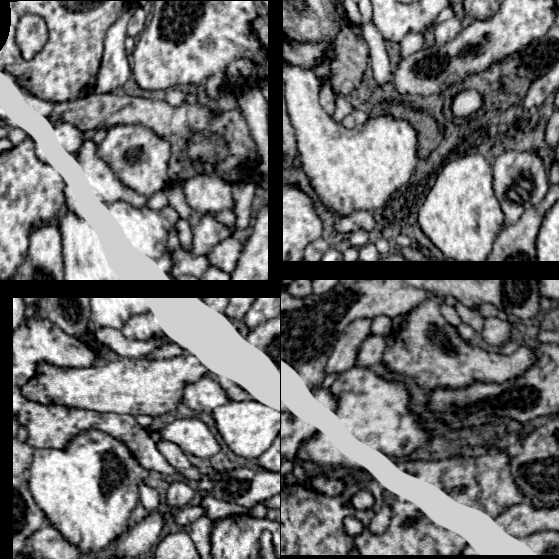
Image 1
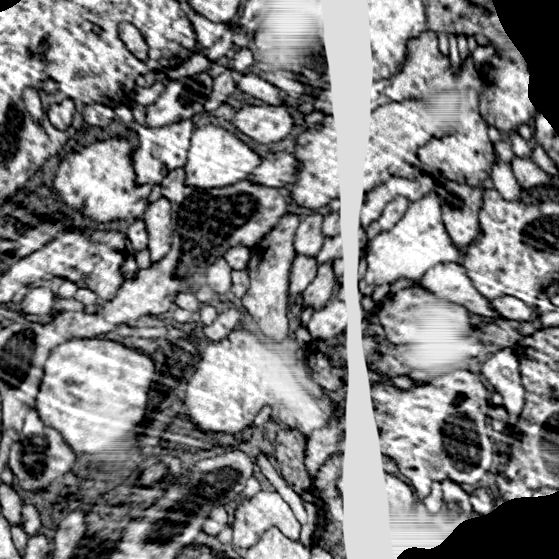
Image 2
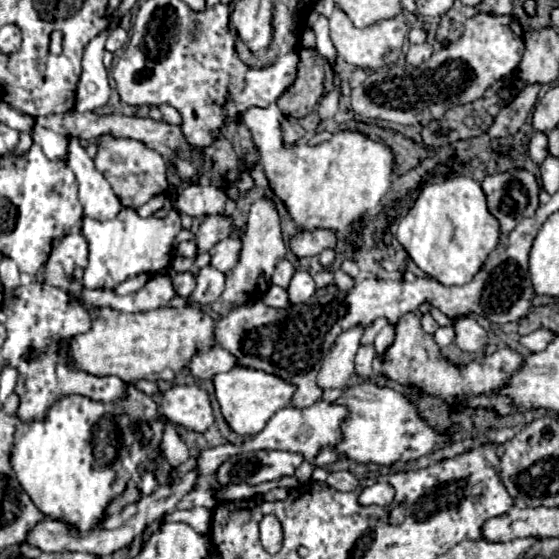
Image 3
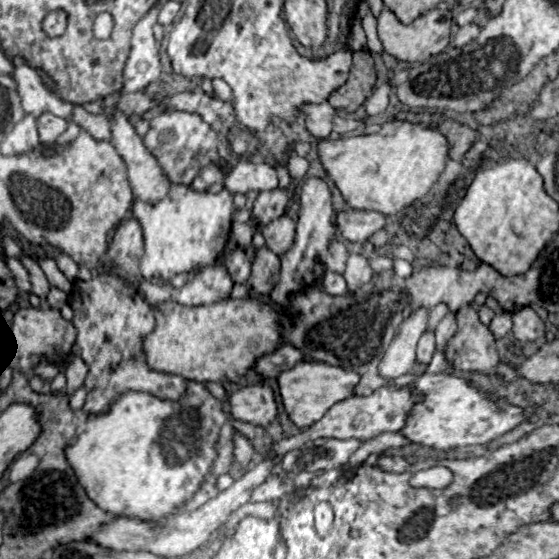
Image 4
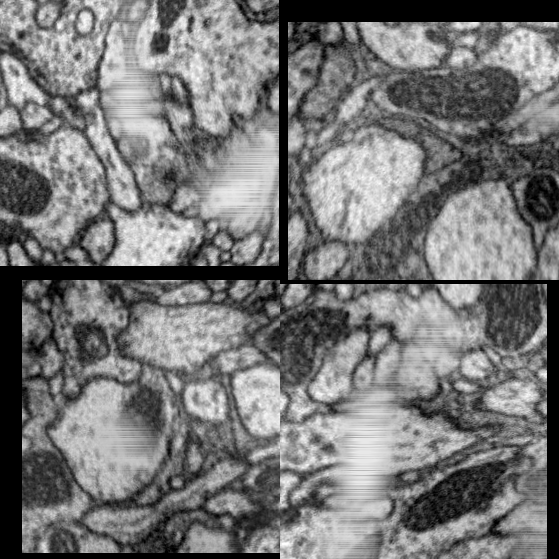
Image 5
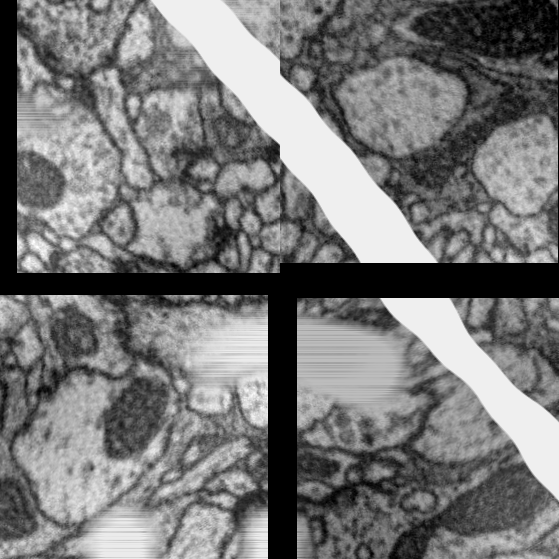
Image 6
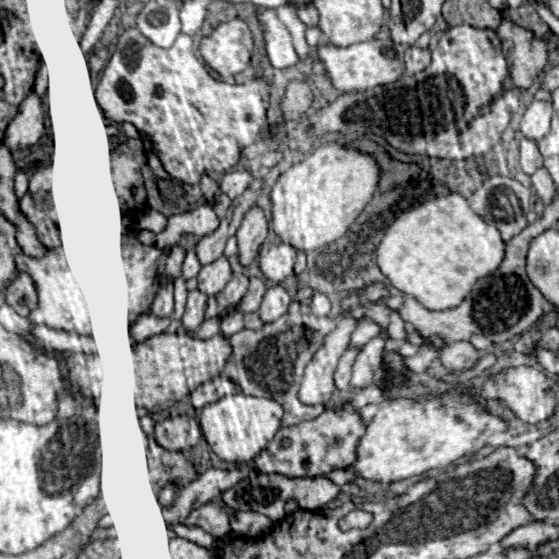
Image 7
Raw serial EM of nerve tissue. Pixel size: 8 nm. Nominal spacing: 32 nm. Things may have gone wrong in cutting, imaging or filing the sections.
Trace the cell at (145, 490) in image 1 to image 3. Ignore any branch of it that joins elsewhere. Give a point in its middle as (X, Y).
(148, 483)

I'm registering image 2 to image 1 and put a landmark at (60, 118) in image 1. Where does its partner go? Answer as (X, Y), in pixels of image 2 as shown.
(525, 318)

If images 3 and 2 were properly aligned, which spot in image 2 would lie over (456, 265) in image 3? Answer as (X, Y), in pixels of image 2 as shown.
(69, 358)

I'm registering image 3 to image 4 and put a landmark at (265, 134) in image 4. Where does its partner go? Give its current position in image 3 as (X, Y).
(212, 154)

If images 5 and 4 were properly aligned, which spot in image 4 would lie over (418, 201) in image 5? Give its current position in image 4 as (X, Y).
(448, 183)

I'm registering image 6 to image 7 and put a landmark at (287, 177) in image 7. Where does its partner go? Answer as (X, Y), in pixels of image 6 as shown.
(357, 78)

